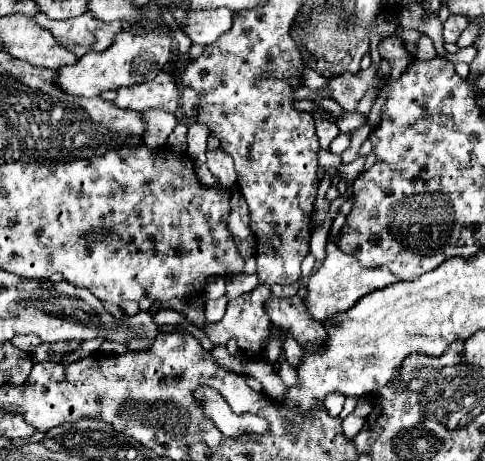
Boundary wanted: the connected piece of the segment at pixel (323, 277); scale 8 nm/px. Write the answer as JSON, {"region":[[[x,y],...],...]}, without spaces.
{"region":[[[329,237],[327,257],[307,281],[307,297],[303,299],[303,305],[315,321],[321,321],[327,315],[333,315],[335,311],[347,311],[347,307],[351,307],[363,295],[367,295],[375,289],[387,287],[395,281],[397,281],[395,275],[391,275],[391,271],[387,271],[387,267],[379,267],[379,269],[359,267],[359,263],[355,263],[355,259],[351,259],[351,255],[343,255],[343,251],[339,251],[335,241]]]}

